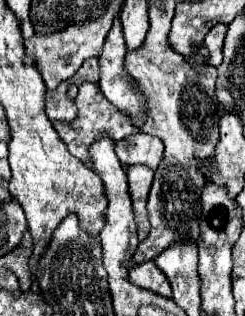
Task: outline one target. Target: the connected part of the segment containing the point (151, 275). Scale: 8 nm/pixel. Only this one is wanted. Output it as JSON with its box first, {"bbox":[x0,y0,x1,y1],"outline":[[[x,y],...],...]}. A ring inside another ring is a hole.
{"bbox":[129,260,171,298],"outline":[[[149,260],[133,270],[129,270],[129,280],[141,288],[147,288],[151,292],[157,292],[165,298],[171,298],[171,288],[169,282],[165,280],[165,274],[161,274],[161,270],[155,268],[155,262]]]}

